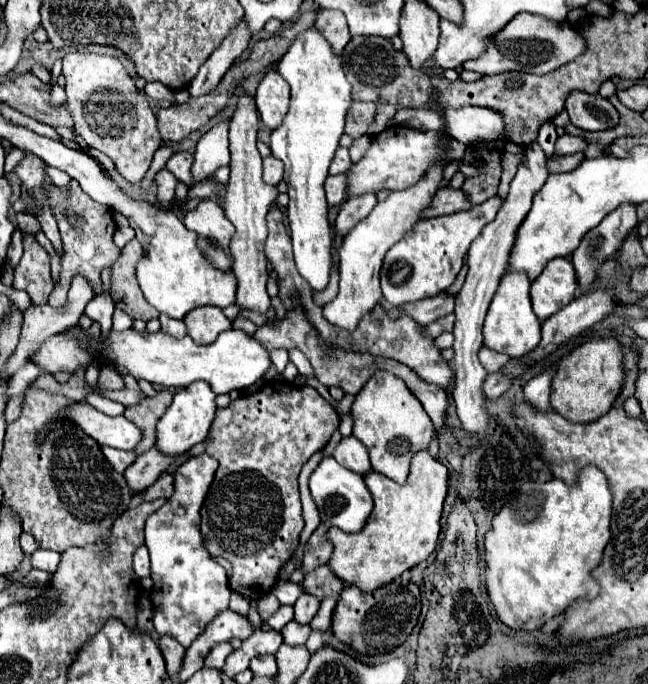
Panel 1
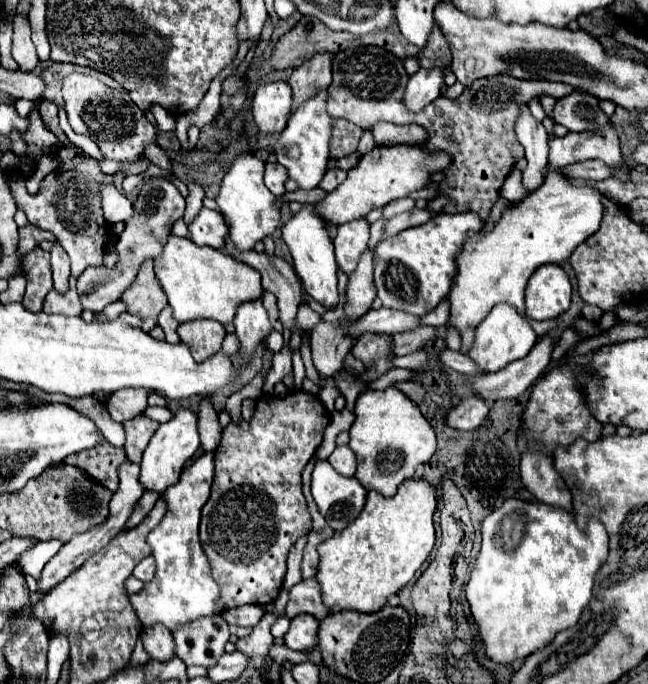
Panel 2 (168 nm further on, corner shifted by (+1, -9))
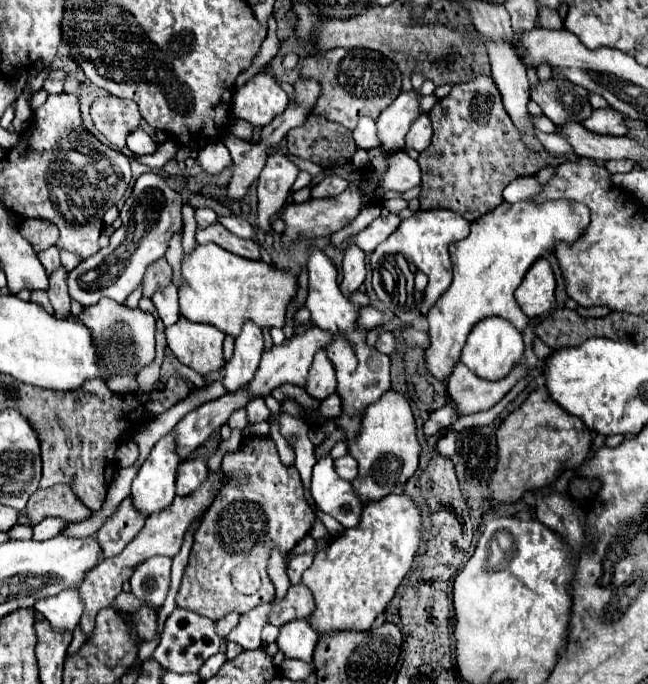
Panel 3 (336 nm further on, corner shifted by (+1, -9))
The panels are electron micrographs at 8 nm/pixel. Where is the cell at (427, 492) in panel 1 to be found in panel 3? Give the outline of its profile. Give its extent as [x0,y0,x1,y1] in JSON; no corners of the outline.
[303,493,421,635]

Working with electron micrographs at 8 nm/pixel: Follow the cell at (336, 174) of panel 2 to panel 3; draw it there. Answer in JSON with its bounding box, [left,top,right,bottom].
[311,175,349,197]

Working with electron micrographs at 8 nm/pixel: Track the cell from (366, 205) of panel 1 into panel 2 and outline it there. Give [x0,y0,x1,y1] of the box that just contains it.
[333,217,369,275]

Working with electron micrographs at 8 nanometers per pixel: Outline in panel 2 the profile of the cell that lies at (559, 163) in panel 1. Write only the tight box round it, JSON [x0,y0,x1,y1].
[563,159,611,181]

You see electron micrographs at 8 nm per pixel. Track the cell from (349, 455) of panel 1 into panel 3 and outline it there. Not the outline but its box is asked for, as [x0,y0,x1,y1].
[335,453,357,481]

